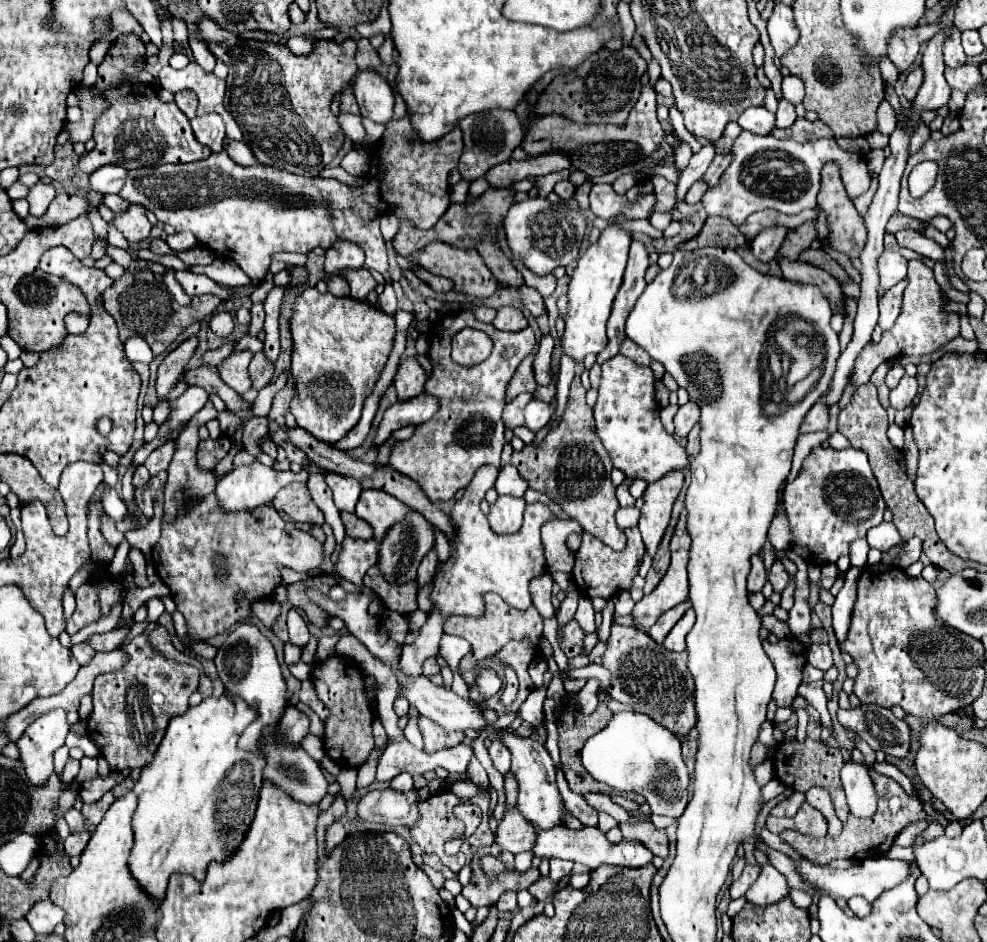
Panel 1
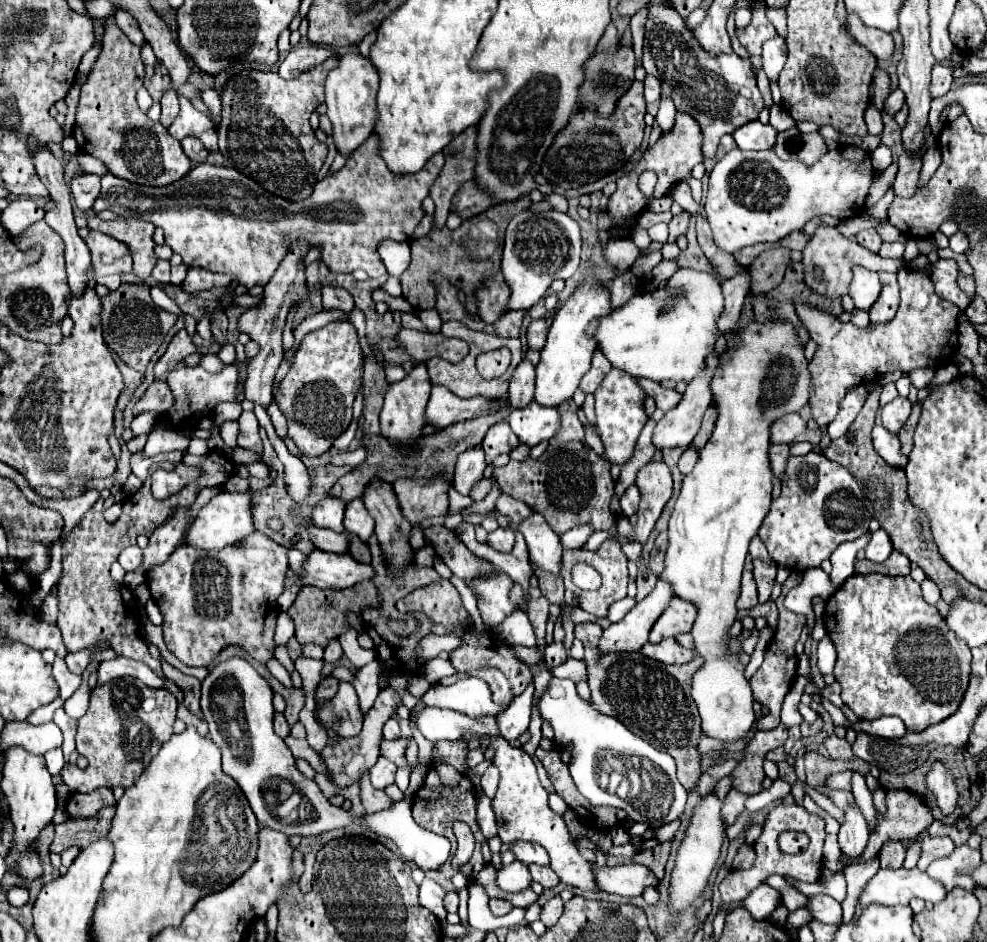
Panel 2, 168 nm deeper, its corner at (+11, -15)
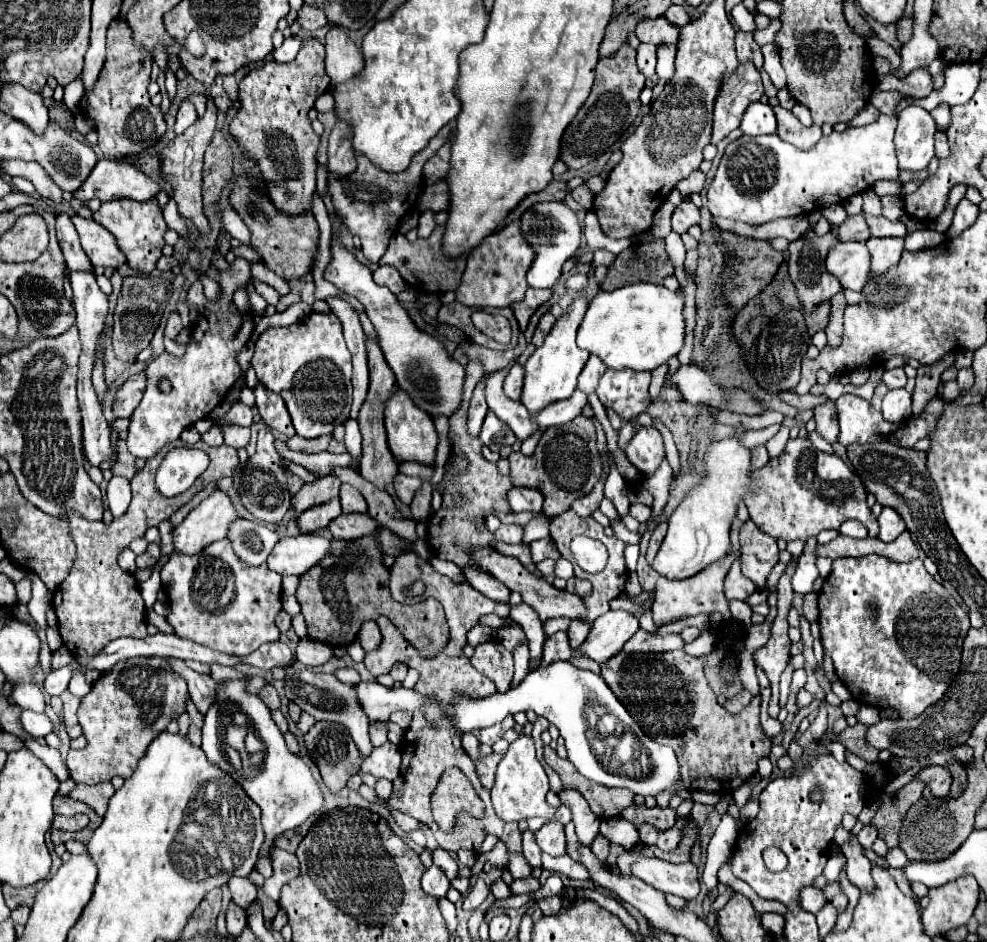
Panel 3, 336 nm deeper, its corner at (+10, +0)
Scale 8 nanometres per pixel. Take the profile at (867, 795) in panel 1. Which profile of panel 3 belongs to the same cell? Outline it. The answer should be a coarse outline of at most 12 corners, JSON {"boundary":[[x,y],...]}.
{"boundary":[[857,837],[841,847],[847,857],[847,879],[873,893],[871,861]]}

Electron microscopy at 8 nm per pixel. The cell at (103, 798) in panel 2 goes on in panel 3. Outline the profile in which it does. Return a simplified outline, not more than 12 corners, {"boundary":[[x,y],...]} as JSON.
{"boundary":[[79,783],[69,795],[105,815],[113,785]]}

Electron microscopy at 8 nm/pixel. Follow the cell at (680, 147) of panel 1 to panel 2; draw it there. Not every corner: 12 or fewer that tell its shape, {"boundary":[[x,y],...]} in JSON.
{"boundary":[[660,100],[656,122],[662,134],[676,124],[676,106],[672,100]]}

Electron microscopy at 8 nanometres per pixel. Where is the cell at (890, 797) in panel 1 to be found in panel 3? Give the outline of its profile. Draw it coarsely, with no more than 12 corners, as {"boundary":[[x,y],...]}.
{"boundary":[[941,765],[921,769],[935,797],[949,795],[953,777]]}

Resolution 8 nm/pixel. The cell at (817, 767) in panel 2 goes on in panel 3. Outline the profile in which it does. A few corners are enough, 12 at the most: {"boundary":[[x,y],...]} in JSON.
{"boundary":[[857,723],[841,735],[823,739],[843,743],[865,761],[877,761],[879,751],[865,739],[869,725]]}

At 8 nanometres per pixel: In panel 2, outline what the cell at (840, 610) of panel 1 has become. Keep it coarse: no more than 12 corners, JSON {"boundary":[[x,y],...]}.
{"boundary":[[828,636],[818,644],[818,668],[832,674],[836,648]]}

